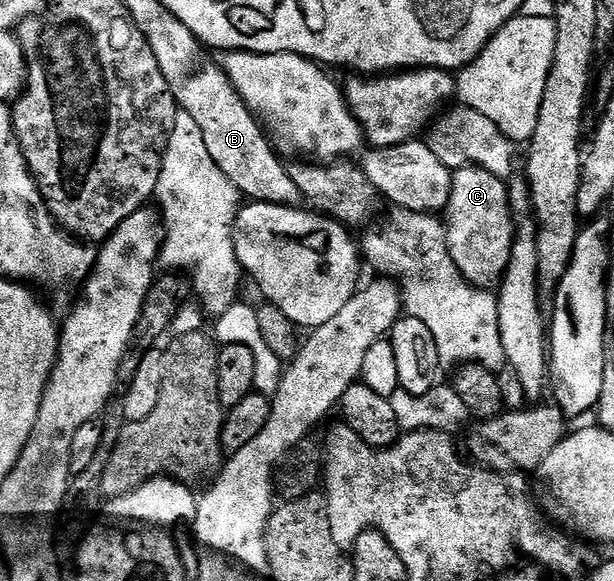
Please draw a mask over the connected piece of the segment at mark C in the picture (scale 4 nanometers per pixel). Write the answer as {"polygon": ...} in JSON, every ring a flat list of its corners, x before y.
{"polygon":[[481,168,455,169,442,219,454,266,458,266,458,270,475,288,488,290,499,285,510,262,514,235,514,213,508,203,508,184,501,177]]}

